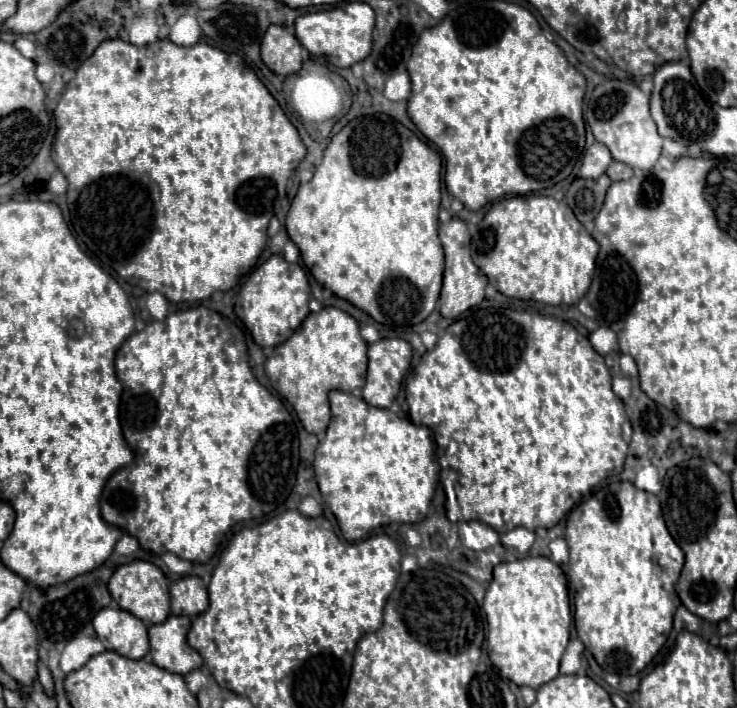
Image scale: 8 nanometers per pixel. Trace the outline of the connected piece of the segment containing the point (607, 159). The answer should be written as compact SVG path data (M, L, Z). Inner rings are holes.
M592 143L586 151L584 151L584 159L582 159L582 167L580 167L580 177L584 179L598 179L606 167L612 163L612 155L608 151L606 145L602 143Z

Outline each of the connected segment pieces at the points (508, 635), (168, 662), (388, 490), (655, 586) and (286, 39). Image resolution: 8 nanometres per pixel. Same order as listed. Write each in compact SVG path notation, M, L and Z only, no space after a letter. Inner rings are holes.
M524 557L512 563L498 563L494 567L494 579L484 597L484 611L488 619L488 657L500 669L502 677L514 681L516 685L528 685L538 689L540 685L558 677L560 659L566 651L570 639L570 597L568 581L562 569L548 557Z
M170 615L164 623L156 623L148 627L150 637L150 659L158 667L186 675L192 669L202 667L202 657L196 649L192 649L186 641L186 633L190 629L190 619L182 615Z
M344 391L330 393L330 407L332 421L326 429L326 437L316 447L314 477L324 504L338 519L343 538L358 541L380 525L422 521L428 513L439 473L430 429L415 425L407 417L398 416L390 409L372 407L362 397Z
M630 481L608 483L570 511L566 543L570 549L568 581L574 589L574 623L578 637L604 671L620 675L640 673L666 643L674 611L680 605L674 587L684 565L684 553L668 533L658 497L634 487Z
M270 25L262 39L262 61L278 75L292 75L302 67L302 45L282 25Z

